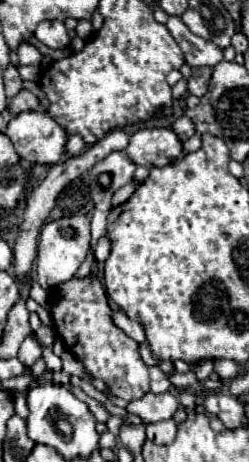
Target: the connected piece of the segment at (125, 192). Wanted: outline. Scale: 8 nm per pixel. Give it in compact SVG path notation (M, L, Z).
M131 181L131 183L123 185L121 189L117 189L115 195L113 195L113 205L121 205L121 203L125 203L125 201L133 195L133 191L135 191L137 187L139 187L139 183L137 183L137 181Z

